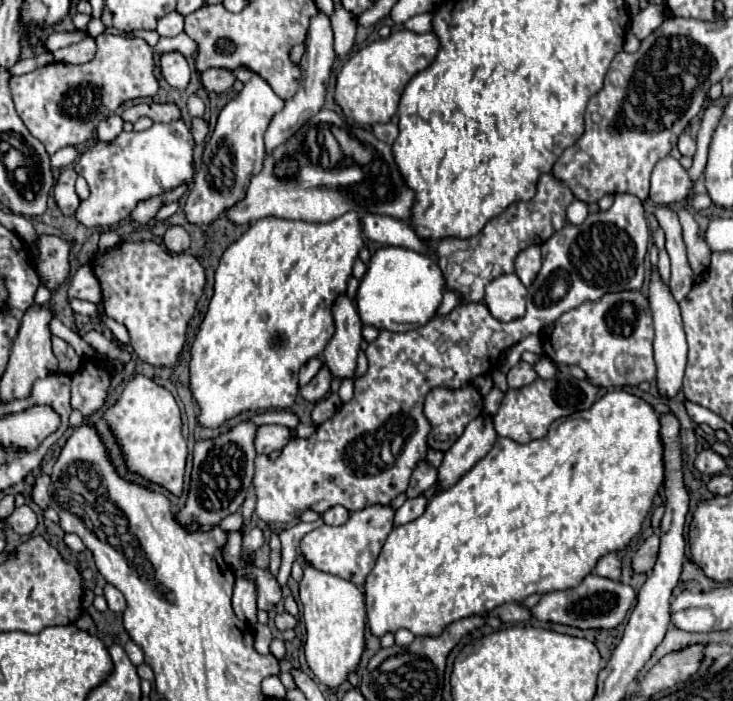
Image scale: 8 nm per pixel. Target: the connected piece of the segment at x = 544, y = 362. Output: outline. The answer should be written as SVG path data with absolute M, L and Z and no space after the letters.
M543 358L536 365L534 365L534 369L536 369L536 373L542 377L542 379L552 379L556 373L558 373L556 366L553 362Z

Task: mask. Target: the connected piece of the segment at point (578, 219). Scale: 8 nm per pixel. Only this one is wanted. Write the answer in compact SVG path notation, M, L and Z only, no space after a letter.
M574 201L568 209L566 209L566 221L570 225L580 225L588 215L588 205L582 201Z

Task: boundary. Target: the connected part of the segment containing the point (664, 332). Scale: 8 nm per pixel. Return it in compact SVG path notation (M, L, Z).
M652 271L652 281L650 281L650 309L654 317L654 361L658 367L658 391L662 397L676 397L682 391L682 379L686 371L686 359L688 359L688 345L686 345L686 335L682 329L682 317L680 317L680 307L674 301L670 289L662 283L658 271Z

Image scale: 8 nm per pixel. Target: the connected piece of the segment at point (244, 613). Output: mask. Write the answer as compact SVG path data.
M236 579L232 607L240 621L250 625L256 623L256 591L248 579Z

